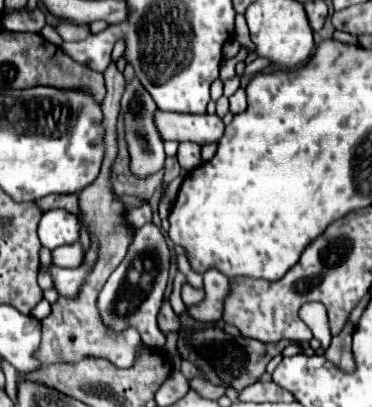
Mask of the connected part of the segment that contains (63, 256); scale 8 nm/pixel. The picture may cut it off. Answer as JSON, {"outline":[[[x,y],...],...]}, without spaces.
{"outline":[[[77,240],[77,242],[73,242],[73,244],[67,244],[67,246],[61,246],[61,248],[55,248],[51,254],[53,254],[55,266],[75,268],[75,266],[79,266],[79,264],[83,262],[85,250],[83,250],[81,240]]]}

